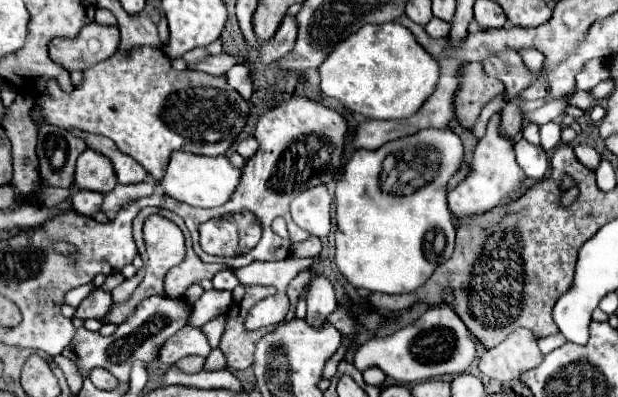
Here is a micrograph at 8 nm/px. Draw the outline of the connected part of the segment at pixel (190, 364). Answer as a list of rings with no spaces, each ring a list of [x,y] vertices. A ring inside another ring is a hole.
[[[185,356],[177,362],[177,366],[183,370],[183,372],[199,372],[203,370],[203,364],[205,364],[205,358],[203,356]]]

